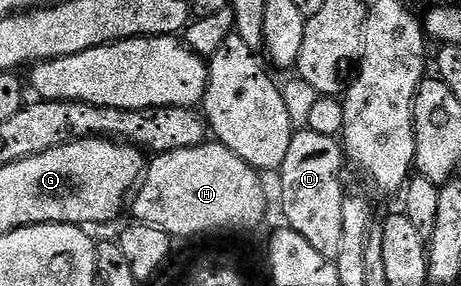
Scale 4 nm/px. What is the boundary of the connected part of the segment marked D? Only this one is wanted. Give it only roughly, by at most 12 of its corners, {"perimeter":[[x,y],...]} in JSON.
{"perimeter":[[296,130],[279,170],[281,213],[319,255],[343,244],[337,137]]}

